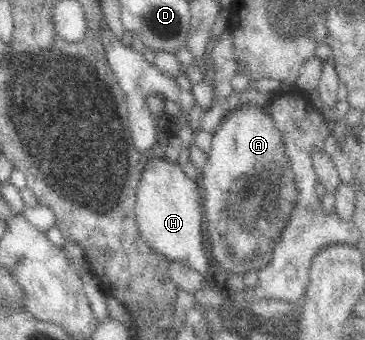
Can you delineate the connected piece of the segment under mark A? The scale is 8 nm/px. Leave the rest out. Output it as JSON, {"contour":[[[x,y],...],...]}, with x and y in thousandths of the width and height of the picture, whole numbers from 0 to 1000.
{"contour":[[[696,300],[666,303],[627,324],[627,332],[608,347],[603,362],[581,397],[575,415],[575,438],[567,444],[567,468],[556,491],[556,509],[548,521],[548,559],[556,582],[556,624],[562,653],[570,656],[570,706],[575,721],[567,726],[570,753],[592,779],[603,779],[611,797],[638,797],[641,803],[666,806],[668,800],[693,794],[704,800],[718,785],[729,785],[740,774],[742,750],[767,703],[770,685],[784,674],[784,662],[795,656],[800,618],[808,612],[816,585],[814,544],[808,544],[808,509],[797,497],[797,479],[786,450],[781,450],[781,426],[770,385],[756,374],[751,353],[729,324],[729,312],[701,306]]]}

